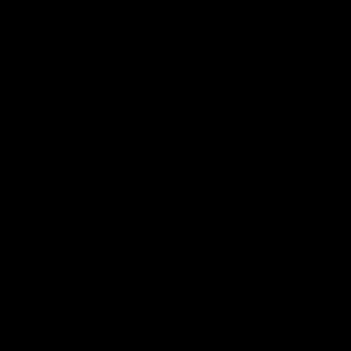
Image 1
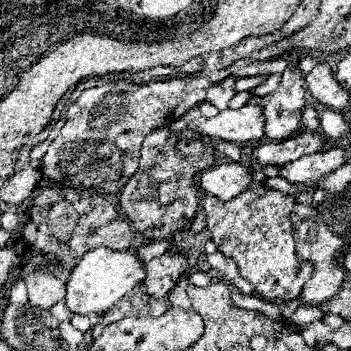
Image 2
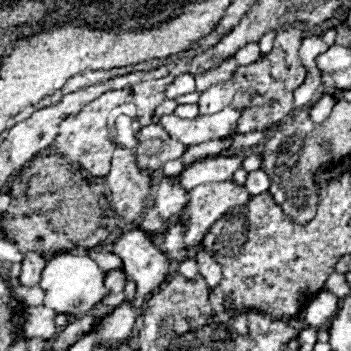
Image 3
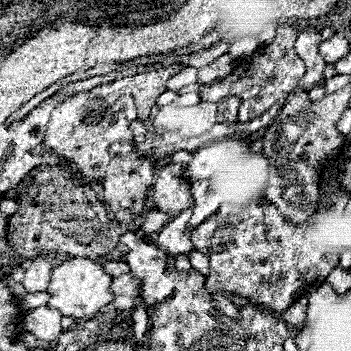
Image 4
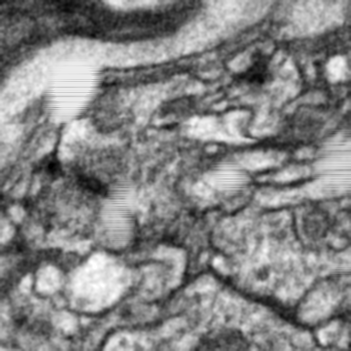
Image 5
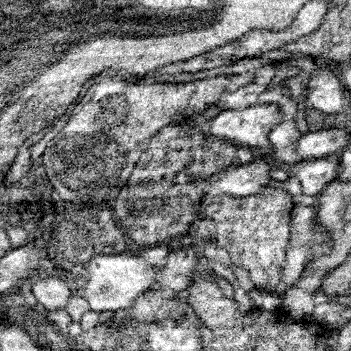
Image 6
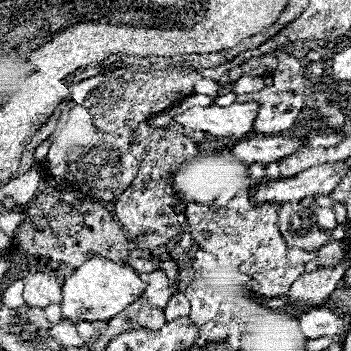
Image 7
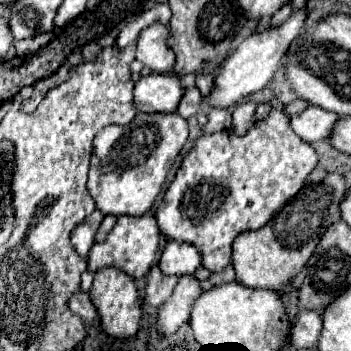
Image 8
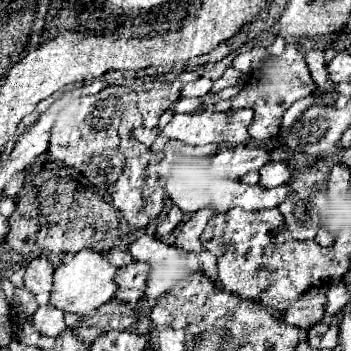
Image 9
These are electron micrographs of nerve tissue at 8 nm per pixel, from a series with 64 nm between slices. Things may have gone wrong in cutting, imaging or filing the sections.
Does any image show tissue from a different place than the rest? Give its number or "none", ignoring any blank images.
8

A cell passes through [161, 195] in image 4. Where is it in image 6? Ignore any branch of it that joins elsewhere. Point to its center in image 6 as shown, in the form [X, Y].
[245, 181]

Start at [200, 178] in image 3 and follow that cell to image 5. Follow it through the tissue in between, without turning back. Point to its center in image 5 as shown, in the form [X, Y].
[251, 161]

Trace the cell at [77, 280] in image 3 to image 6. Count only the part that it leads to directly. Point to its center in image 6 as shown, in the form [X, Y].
[114, 281]

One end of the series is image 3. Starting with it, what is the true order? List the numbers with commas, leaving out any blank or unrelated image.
3, 4, 9, 5, 7, 2, 6

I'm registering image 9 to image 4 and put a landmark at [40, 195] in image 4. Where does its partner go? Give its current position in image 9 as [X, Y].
[35, 192]

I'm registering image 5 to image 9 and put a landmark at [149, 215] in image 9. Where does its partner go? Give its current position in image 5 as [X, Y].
[158, 215]

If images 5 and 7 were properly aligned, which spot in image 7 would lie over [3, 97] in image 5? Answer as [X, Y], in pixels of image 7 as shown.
[15, 102]

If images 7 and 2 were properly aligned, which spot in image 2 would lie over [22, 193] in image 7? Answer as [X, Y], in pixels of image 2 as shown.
[17, 190]

